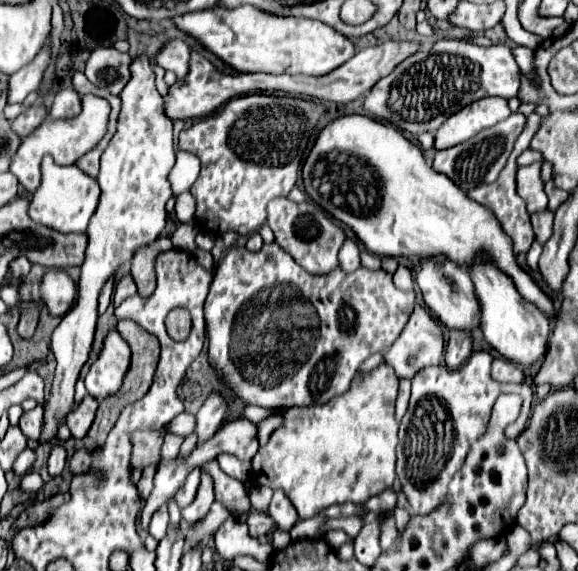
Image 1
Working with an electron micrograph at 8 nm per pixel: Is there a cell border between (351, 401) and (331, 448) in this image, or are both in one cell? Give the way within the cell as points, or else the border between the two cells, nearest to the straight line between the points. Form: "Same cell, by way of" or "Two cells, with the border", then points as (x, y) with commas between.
Same cell, by way of (351, 416)

